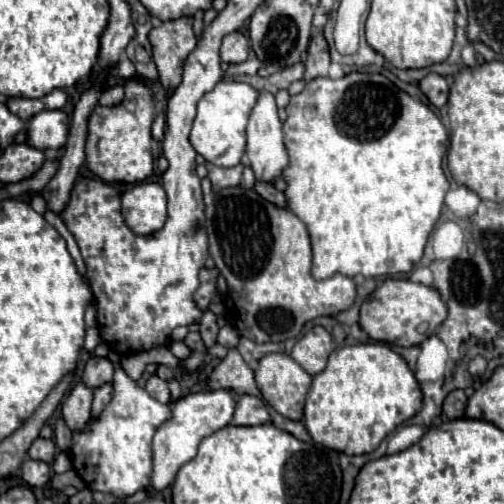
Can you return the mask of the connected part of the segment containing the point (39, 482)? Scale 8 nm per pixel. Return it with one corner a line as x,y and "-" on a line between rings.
24,460
22,468
20,468
20,474
22,474
22,478
28,486
36,488
36,486
44,486
50,480
52,470
50,470
50,464
46,464
46,462

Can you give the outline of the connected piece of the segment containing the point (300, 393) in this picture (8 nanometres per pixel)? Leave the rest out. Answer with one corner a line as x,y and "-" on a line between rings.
266,354
254,374
264,400
276,412
290,420
302,420
306,392
312,384
306,370
286,354

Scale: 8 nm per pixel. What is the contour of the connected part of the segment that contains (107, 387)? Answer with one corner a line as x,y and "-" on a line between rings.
104,384
100,388
94,390
94,400
92,400
92,418
90,420
96,420
100,416
100,412
106,408
106,404
110,402
112,398
112,384

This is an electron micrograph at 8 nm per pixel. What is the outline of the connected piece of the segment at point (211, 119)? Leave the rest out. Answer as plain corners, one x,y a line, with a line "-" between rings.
234,80
218,82
214,90
204,94
202,100
198,102
198,112
190,132
194,150
206,162
216,164
220,168
232,168
240,164
240,158
246,152
246,122
256,100
258,92
246,82
234,82

